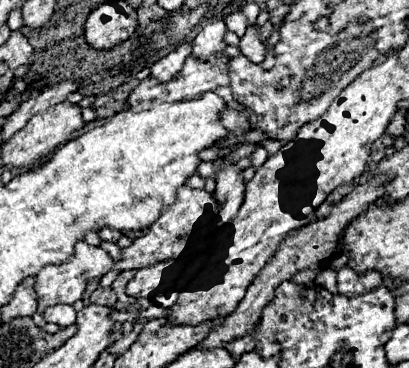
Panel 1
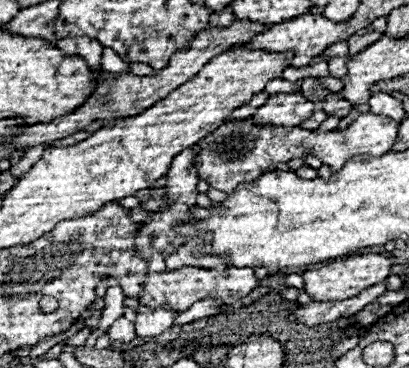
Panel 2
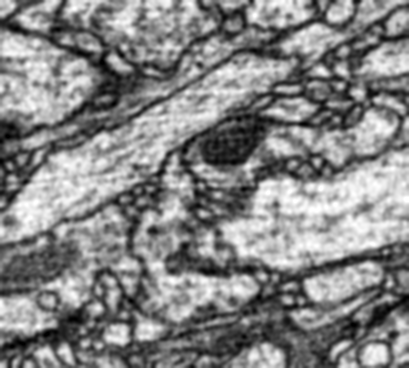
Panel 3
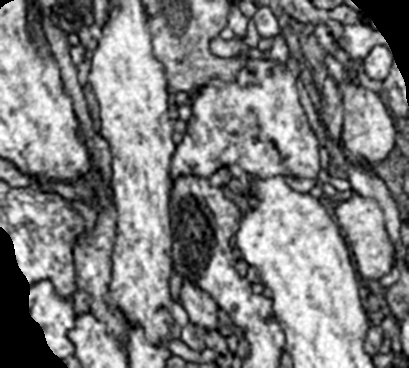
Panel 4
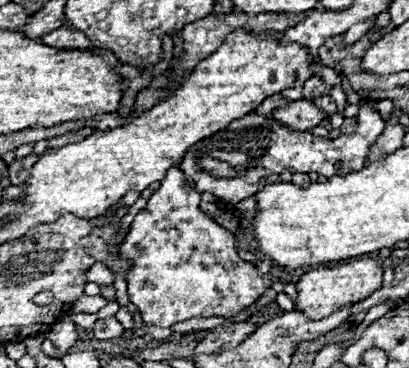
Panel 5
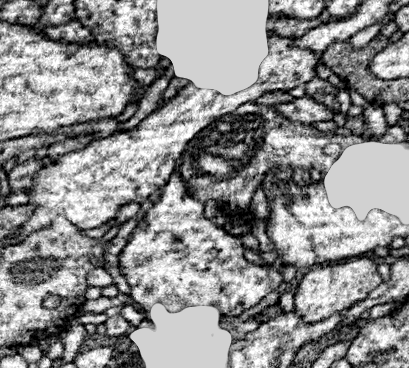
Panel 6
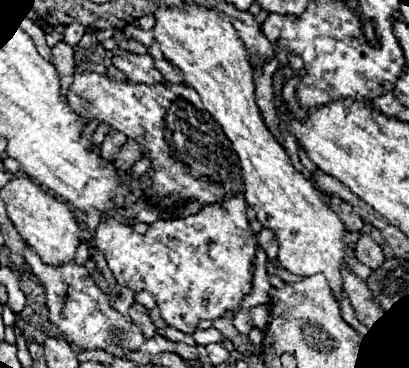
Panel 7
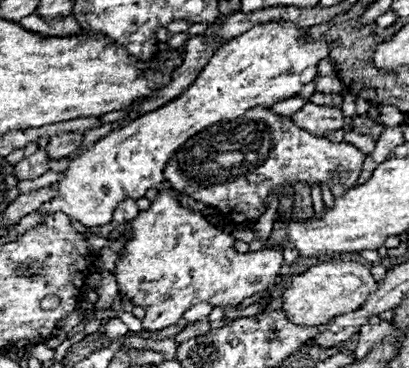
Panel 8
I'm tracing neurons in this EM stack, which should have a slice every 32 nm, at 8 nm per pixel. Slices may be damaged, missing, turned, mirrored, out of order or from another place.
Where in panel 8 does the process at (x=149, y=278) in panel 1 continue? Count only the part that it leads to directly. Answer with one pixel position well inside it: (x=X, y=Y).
(x=316, y=119)

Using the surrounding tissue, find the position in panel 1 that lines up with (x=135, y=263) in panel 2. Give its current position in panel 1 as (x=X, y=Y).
(x=247, y=88)

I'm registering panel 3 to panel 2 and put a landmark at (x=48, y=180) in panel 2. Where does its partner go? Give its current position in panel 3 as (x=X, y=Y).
(x=51, y=181)

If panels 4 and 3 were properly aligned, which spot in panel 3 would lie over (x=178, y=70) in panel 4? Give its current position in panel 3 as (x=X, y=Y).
(x=98, y=228)

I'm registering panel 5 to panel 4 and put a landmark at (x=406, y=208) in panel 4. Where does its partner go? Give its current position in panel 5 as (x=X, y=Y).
(x=340, y=332)

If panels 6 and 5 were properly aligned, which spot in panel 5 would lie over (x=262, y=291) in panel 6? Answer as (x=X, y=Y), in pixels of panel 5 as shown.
(x=257, y=290)

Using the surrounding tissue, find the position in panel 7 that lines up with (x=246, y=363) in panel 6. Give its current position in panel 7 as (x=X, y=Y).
(x=88, y=321)

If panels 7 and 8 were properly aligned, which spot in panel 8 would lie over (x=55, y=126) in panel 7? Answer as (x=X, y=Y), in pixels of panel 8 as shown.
(x=353, y=205)

